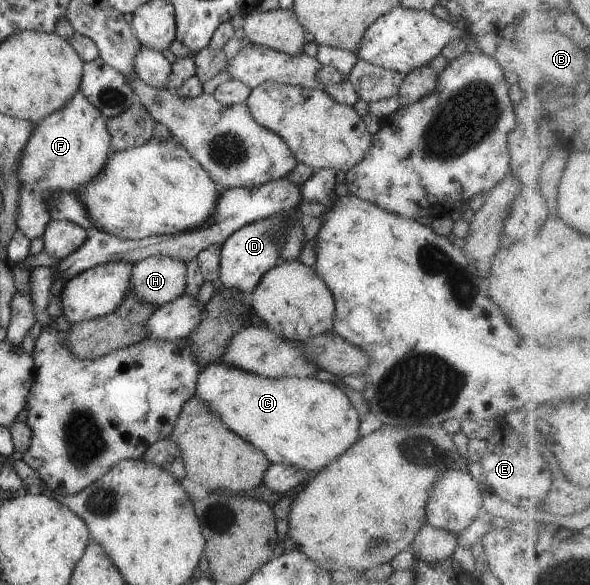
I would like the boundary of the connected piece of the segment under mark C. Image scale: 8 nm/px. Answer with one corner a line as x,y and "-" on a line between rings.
220,360
200,372
195,397
203,403
206,402
208,408
222,419
228,430
262,451
269,463
290,465
297,471
304,471
306,476
302,479
302,485
305,486
321,469
342,456
360,438
360,416
344,391
340,384
322,382
315,377
264,378
225,365

